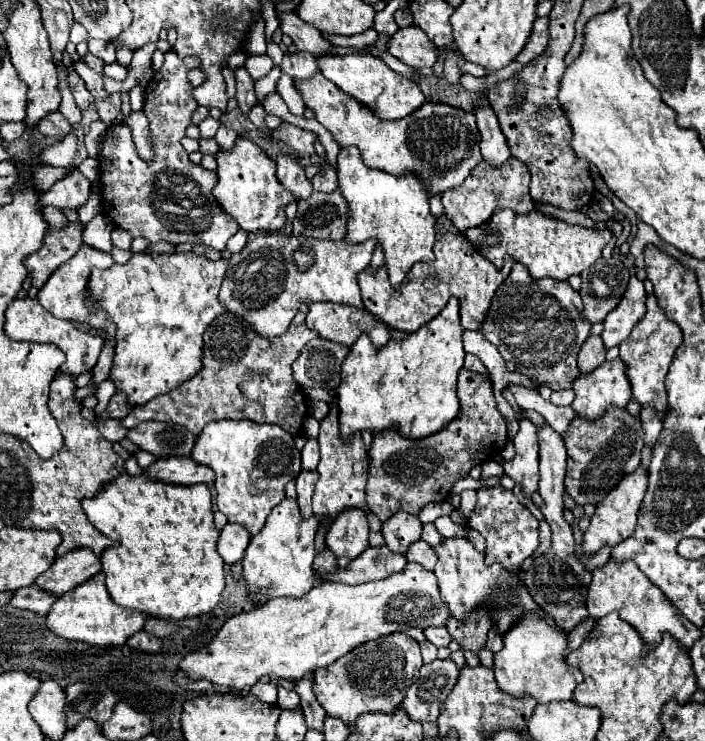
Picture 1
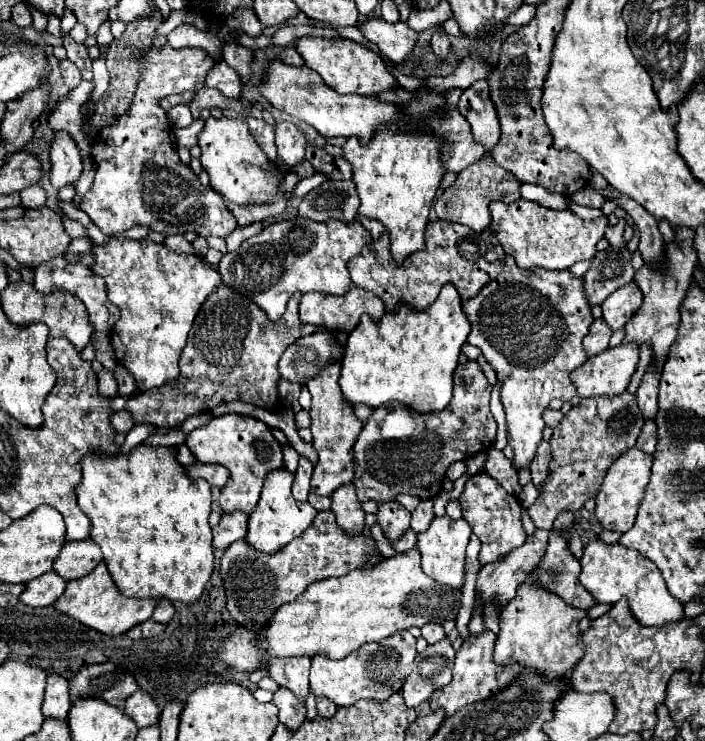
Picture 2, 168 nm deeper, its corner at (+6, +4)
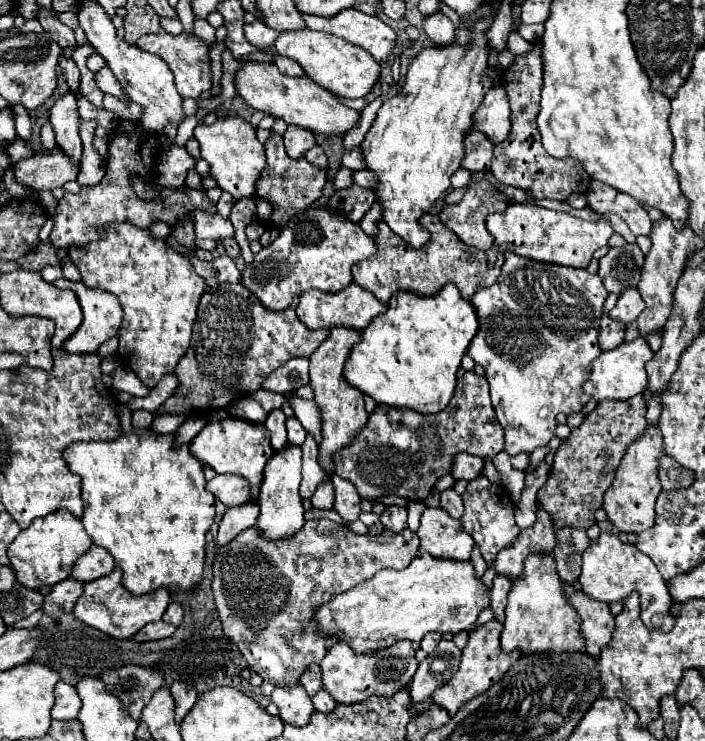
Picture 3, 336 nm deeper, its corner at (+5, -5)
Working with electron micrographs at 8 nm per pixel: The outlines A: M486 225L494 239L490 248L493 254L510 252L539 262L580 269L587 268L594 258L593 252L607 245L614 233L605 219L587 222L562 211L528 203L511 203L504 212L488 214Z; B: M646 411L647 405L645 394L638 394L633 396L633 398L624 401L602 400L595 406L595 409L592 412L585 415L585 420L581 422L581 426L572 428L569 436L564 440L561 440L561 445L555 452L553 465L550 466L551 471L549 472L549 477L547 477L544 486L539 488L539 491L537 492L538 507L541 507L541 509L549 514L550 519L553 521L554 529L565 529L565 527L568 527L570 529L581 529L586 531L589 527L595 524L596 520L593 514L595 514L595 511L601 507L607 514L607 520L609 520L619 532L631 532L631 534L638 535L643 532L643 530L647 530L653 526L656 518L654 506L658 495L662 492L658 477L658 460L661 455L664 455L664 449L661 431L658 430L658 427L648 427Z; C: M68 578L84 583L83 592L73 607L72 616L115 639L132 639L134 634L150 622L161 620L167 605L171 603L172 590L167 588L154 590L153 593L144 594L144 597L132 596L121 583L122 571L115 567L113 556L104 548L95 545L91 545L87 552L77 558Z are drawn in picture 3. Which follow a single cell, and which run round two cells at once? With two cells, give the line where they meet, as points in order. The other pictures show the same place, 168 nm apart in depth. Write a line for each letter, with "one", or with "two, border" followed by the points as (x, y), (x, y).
A: one
B: two, border (647, 426), (644, 432), (624, 452), (616, 467), (611, 484), (604, 491), (602, 506)
C: two, border (115, 567), (105, 575), (84, 583)

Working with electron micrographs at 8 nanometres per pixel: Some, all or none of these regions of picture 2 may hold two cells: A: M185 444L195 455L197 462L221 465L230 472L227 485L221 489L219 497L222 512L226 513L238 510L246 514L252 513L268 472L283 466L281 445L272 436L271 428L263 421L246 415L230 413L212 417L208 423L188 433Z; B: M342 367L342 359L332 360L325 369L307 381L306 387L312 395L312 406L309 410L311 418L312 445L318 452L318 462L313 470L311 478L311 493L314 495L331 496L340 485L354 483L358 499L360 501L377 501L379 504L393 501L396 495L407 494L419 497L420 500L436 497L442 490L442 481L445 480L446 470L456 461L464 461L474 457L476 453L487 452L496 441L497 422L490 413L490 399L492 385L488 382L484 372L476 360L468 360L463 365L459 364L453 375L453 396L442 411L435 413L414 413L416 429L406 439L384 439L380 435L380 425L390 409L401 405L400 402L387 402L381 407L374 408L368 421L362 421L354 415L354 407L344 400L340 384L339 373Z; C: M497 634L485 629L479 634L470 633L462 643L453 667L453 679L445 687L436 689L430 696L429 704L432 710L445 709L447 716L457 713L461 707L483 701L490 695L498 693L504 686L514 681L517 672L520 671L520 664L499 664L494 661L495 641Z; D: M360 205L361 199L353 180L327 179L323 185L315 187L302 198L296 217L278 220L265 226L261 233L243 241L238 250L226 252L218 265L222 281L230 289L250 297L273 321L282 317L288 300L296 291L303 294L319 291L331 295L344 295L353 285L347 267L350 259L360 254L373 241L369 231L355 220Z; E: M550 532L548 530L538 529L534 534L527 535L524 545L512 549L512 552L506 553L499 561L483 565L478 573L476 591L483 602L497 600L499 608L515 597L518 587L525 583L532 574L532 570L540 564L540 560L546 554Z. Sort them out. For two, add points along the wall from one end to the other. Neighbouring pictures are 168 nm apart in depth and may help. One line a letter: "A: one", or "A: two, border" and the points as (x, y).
A: one
B: two, border (363, 423), (351, 446), (353, 454), (352, 481)
C: one
D: two, border (298, 214), (320, 221), (328, 218), (354, 220)
E: one

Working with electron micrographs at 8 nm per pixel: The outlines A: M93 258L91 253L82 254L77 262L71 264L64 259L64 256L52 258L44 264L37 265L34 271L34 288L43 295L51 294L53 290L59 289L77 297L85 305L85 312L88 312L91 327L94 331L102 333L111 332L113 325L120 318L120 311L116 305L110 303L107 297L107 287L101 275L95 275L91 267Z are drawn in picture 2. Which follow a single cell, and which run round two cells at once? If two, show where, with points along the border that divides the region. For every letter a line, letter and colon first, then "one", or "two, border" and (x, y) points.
A: one

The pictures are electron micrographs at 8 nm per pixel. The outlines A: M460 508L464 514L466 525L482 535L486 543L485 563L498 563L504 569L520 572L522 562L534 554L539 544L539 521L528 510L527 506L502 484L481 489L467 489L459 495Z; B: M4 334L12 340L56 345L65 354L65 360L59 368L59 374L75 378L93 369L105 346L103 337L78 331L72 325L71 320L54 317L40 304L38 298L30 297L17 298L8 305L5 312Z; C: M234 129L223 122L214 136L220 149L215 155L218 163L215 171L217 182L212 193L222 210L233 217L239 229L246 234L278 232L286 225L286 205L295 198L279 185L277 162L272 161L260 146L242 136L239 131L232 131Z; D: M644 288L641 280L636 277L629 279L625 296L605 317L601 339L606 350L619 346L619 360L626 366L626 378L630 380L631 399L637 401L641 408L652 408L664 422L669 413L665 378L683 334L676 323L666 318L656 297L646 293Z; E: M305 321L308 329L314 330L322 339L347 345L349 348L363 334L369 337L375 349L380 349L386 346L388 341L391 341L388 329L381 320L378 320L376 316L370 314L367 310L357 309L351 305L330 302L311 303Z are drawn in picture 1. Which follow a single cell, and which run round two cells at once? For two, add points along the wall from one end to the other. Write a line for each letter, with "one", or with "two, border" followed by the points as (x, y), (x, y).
A: two, border (477, 491), (474, 508), (466, 521)
B: one
C: two, border (240, 134), (229, 151), (223, 152), (219, 150)
D: two, border (647, 293), (644, 314), (619, 346)
E: one

